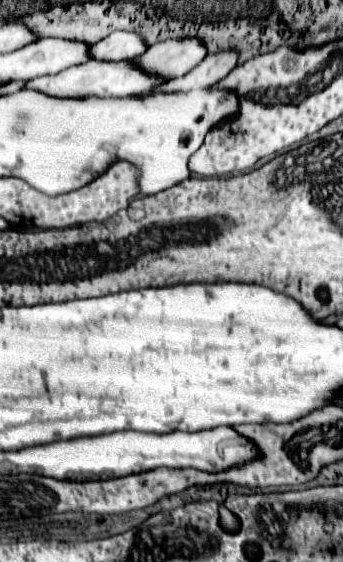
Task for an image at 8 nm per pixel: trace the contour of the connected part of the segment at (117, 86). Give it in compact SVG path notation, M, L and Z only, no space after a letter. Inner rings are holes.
M89 59L81 65L61 71L57 75L45 75L45 77L31 79L27 83L27 87L35 87L37 91L47 91L49 95L71 97L71 95L135 95L135 93L151 91L163 83L167 83L167 79L163 75L149 73L139 63L135 63L131 59L119 59L119 61Z

